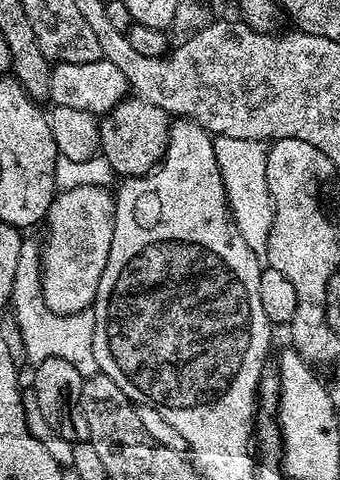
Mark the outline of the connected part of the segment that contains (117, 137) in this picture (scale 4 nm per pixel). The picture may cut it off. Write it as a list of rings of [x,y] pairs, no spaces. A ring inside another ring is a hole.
[[[128,95],[117,103],[117,107],[113,107],[99,117],[98,152],[109,163],[112,174],[118,175],[123,179],[145,177],[149,173],[154,173],[159,167],[159,162],[163,160],[169,143],[172,124],[172,118],[161,107],[149,103],[144,97]]]

